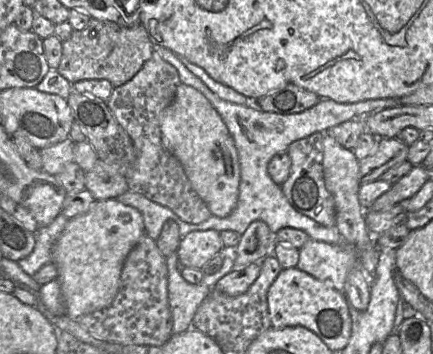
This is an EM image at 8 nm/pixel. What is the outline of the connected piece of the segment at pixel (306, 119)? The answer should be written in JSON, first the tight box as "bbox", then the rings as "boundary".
{"bbox":[116,45,402,244],"boundary":[[[154,45],[154,51],[177,69],[179,78],[183,84],[189,85],[201,92],[221,116],[237,149],[240,166],[240,182],[238,200],[233,211],[226,217],[211,215],[201,223],[185,222],[169,208],[149,200],[141,193],[128,190],[119,195],[116,198],[117,200],[125,205],[136,208],[142,214],[145,233],[156,242],[164,222],[173,220],[179,227],[181,237],[193,230],[207,229],[214,229],[219,232],[232,230],[241,235],[251,222],[261,220],[274,233],[283,227],[291,227],[303,230],[311,239],[317,241],[330,244],[344,242],[335,225],[324,226],[298,212],[288,202],[280,185],[275,183],[269,176],[267,172],[268,162],[276,153],[286,151],[289,145],[298,139],[307,137],[315,132],[326,132],[330,128],[353,118],[362,118],[386,108],[402,106],[398,98],[369,99],[356,103],[339,103],[332,99],[320,99],[313,107],[299,113],[279,114],[266,112],[258,108],[255,102],[250,102],[247,105],[239,105],[220,99],[170,49]]]}

